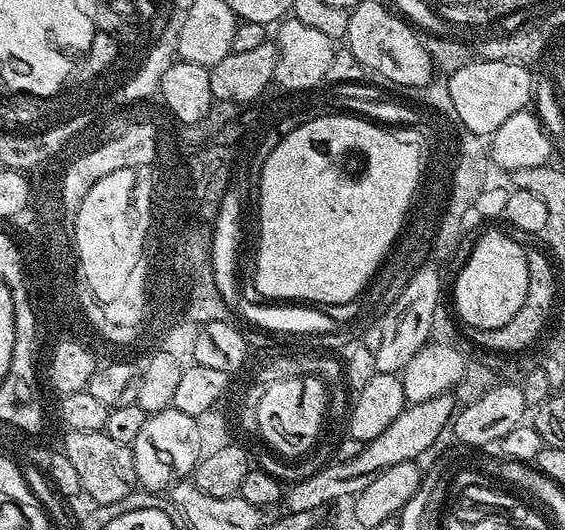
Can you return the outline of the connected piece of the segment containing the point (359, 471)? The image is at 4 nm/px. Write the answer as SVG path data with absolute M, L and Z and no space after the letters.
M452 394L440 395L431 397L431 401L408 404L405 411L399 413L399 417L395 417L395 421L391 421L391 425L387 425L387 429L383 429L383 433L379 433L379 437L375 437L371 442L362 446L359 457L351 457L351 461L330 462L330 467L325 467L322 471L317 471L314 475L299 480L290 491L288 488L283 495L284 510L288 513L303 513L307 509L326 508L330 505L329 503L337 503L340 499L347 498L346 500L348 500L350 497L357 496L363 489L367 489L367 485L371 485L374 475L378 475L383 469L391 469L391 465L399 465L403 461L415 461L423 450L435 442L440 434L450 426L455 414L453 398Z

